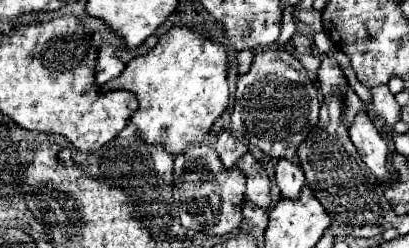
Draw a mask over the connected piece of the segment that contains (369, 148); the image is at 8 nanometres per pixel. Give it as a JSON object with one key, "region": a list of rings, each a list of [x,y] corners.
{"region":[[[355,116],[349,136],[361,154],[363,162],[369,166],[369,170],[383,182],[393,182],[393,174],[389,170],[389,148],[385,140],[379,136],[377,128],[373,126],[367,116]]]}

